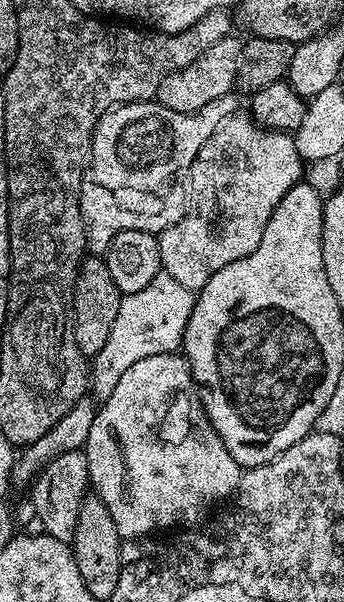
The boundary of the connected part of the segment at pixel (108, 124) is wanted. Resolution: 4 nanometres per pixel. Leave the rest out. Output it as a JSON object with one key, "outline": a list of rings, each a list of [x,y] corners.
{"outline":[[[234,92],[224,94],[224,98],[216,98],[213,102],[208,102],[208,106],[200,106],[198,112],[177,112],[176,110],[168,110],[168,106],[159,104],[154,100],[135,100],[133,104],[120,104],[117,108],[110,109],[98,119],[98,124],[94,127],[94,137],[90,143],[90,158],[88,161],[88,180],[80,186],[80,214],[82,221],[86,227],[86,239],[88,248],[91,253],[105,254],[108,246],[112,242],[112,238],[116,238],[116,234],[120,234],[124,230],[161,230],[170,228],[176,222],[180,222],[180,218],[188,211],[188,173],[192,162],[196,158],[196,154],[200,154],[200,150],[204,146],[204,142],[208,142],[208,138],[212,138],[212,134],[216,134],[218,127],[239,111],[239,97]]]}

